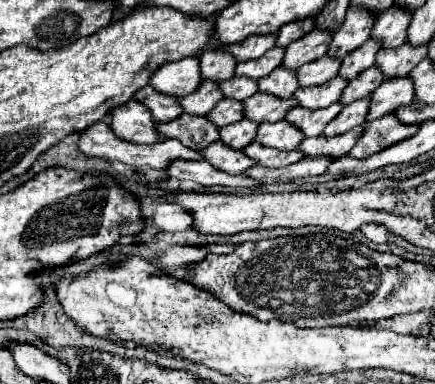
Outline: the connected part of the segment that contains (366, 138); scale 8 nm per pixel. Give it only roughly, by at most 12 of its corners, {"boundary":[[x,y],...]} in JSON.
{"boundary":[[393,114],[367,122],[349,150],[353,158],[377,154],[417,132]]}

